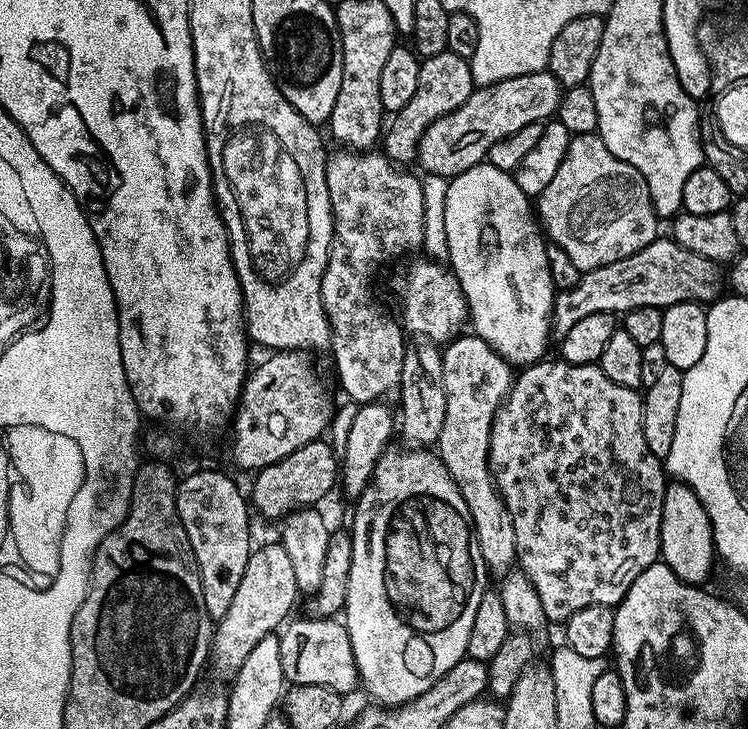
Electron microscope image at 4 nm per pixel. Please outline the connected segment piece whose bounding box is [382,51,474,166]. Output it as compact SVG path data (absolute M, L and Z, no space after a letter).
M450 51L423 57L418 70L418 86L414 89L414 98L410 98L410 102L406 102L406 106L402 106L402 110L391 117L392 125L390 120L383 133L384 155L397 166L408 166L411 160L413 163L418 156L422 134L426 134L426 130L438 118L458 110L458 106L462 106L462 102L466 102L466 98L470 98L473 91L472 66L465 57Z

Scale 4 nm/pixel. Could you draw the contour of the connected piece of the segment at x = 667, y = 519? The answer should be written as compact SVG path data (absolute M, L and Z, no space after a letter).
M672 482L665 487L662 498L662 526L660 527L660 556L663 563L678 579L687 584L703 585L712 572L712 560L717 559L716 543L712 537L712 523L694 490L689 484Z

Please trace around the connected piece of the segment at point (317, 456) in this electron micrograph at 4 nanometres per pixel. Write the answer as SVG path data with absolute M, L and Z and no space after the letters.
M327 439L311 441L301 449L287 454L281 461L261 468L255 473L250 504L268 520L279 521L298 508L319 505L319 500L338 484L338 452L327 444Z

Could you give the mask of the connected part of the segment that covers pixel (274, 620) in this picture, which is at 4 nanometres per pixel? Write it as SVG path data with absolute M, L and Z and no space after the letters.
M279 542L264 544L261 548L259 545L246 562L246 574L242 574L242 582L238 582L238 590L230 601L226 614L215 625L210 649L210 668L220 676L235 677L242 662L246 662L250 650L254 650L254 646L258 646L262 638L273 635L293 615L291 612L296 599L298 593L294 569L284 547Z

